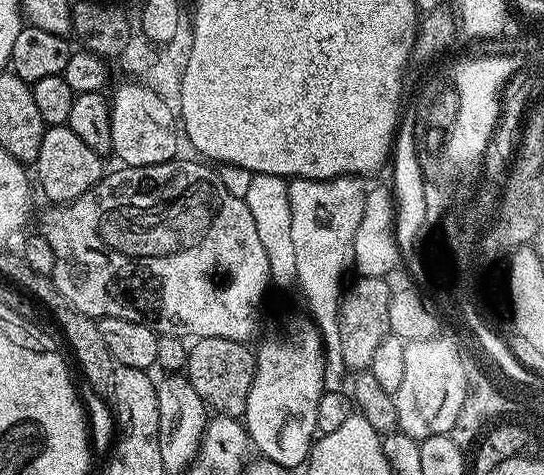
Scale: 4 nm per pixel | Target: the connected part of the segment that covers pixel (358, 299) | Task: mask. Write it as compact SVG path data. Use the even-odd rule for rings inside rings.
M355 277L355 282L345 287L338 301L340 324L340 348L337 353L351 372L369 371L376 348L391 333L389 326L389 302L392 286L386 278Z

